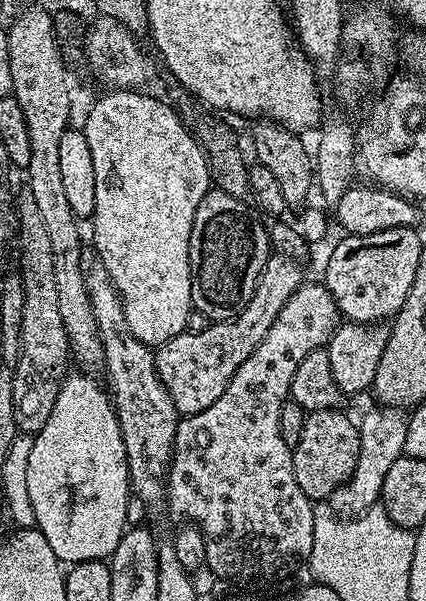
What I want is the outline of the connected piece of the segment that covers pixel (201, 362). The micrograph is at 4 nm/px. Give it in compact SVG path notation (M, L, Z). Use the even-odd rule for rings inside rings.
M272 254L266 260L264 270L258 279L258 285L253 298L244 306L244 310L232 320L220 320L212 322L206 330L199 333L190 331L176 334L168 342L157 345L154 353L156 370L160 374L160 382L168 390L172 402L176 406L179 417L200 414L200 410L208 410L220 394L232 382L232 374L260 346L264 334L276 322L276 314L292 298L292 294L304 283L302 276L303 265L293 260L291 256L279 256Z

